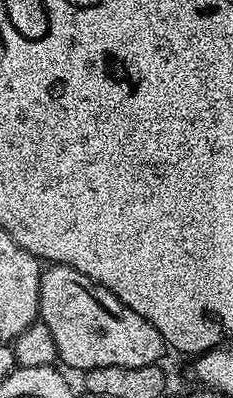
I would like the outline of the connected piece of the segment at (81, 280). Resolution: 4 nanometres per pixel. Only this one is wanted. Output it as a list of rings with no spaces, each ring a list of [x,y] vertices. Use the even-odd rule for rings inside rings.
[[[50,264],[39,283],[39,321],[51,331],[56,360],[76,371],[95,367],[147,367],[158,364],[167,353],[159,331],[135,315],[107,287],[66,265]],[[65,364],[65,365],[64,365]]]

